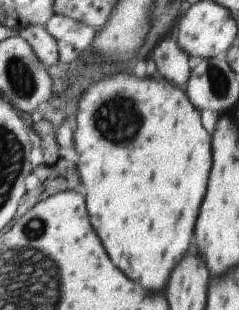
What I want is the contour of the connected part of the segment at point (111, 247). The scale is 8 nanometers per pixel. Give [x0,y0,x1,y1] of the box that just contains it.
[74,72,214,292]

